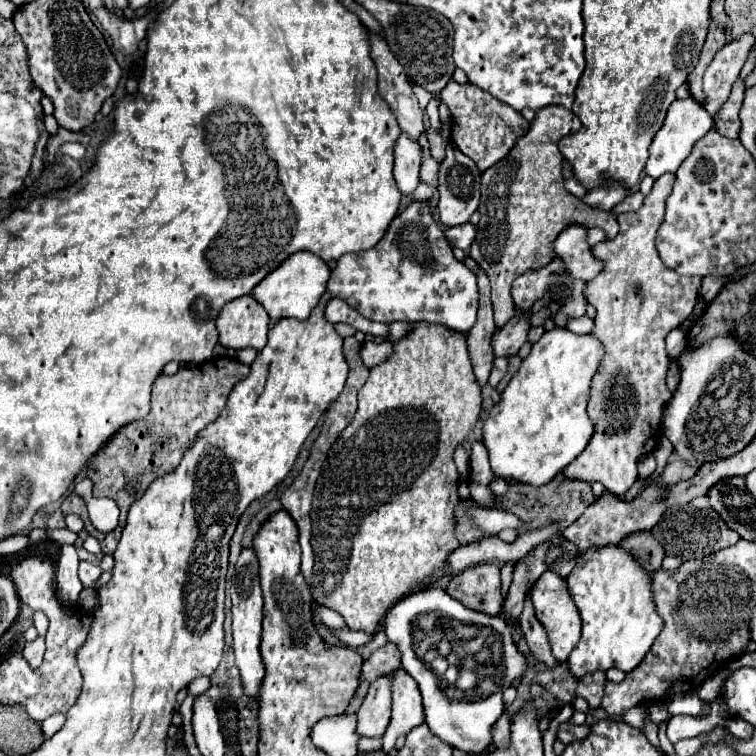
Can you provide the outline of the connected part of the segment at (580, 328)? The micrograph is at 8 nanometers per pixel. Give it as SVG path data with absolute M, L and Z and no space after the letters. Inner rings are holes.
M582 316L582 318L574 320L574 322L568 322L566 328L572 330L572 332L578 332L578 334L588 334L588 332L594 330L594 320L588 318L588 316Z

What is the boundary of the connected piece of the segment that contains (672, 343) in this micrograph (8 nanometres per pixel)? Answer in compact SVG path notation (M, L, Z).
M680 328L672 330L672 332L668 334L668 338L666 338L666 350L668 350L668 356L670 356L670 358L678 356L678 354L684 350L684 344L686 344L686 334L684 334Z

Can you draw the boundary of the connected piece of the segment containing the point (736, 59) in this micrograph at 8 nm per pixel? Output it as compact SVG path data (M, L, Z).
M744 34L738 40L724 44L722 50L716 52L712 64L706 68L706 74L704 74L706 102L702 106L704 110L708 110L710 116L716 116L720 112L720 106L724 106L730 94L730 88L740 76L740 70L748 58L752 40L754 38L750 34Z

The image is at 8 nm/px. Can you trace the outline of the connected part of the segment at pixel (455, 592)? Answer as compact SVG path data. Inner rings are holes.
M496 564L466 568L462 574L450 578L446 592L476 612L498 616L504 602L500 590L500 568Z

